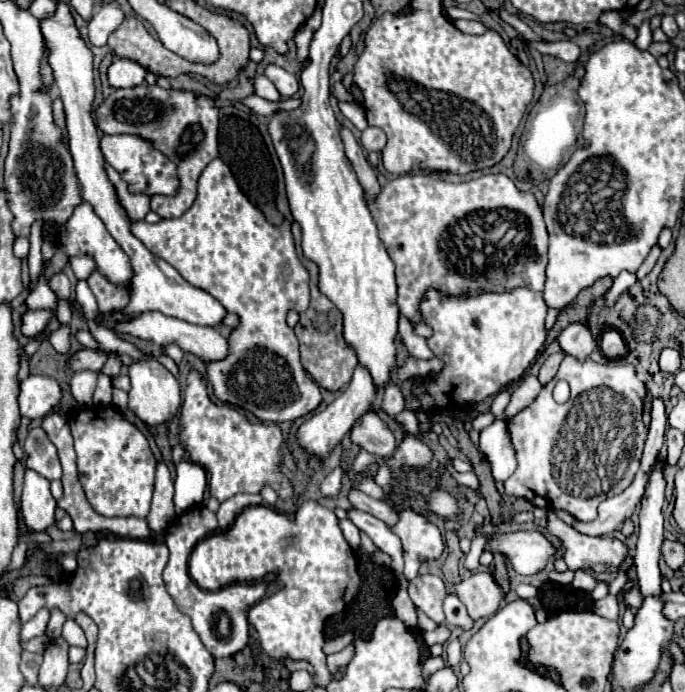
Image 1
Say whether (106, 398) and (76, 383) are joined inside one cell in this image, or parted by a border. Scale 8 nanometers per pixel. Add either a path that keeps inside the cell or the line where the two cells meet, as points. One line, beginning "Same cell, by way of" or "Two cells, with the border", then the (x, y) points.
Two cells, with the border (93, 404), (93, 394), (97, 387), (98, 374)

